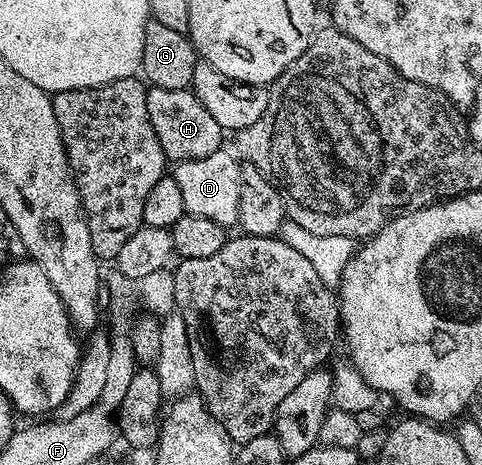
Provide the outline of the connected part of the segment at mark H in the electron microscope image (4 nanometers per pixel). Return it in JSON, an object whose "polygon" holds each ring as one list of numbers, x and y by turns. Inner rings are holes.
{"polygon":[[167,87,147,88,147,115,151,119,151,127,155,127,155,139,159,139,159,147,163,147,166,162,207,159,207,155,222,148,223,131,207,112,207,107,199,103,192,88,179,91,167,91]]}

